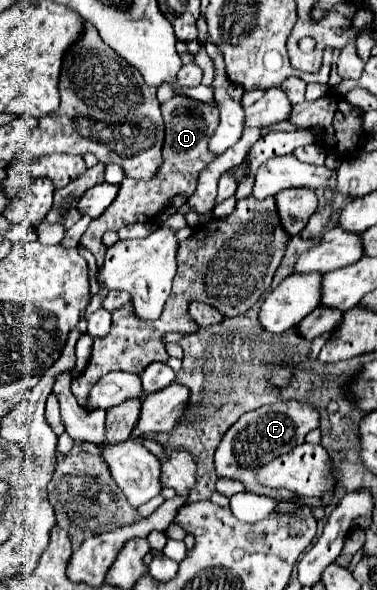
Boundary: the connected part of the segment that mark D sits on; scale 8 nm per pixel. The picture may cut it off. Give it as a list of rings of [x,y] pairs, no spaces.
[[[176,96],[168,102],[162,104],[162,118],[166,124],[166,138],[164,138],[164,148],[162,148],[162,166],[156,172],[156,176],[148,182],[142,180],[130,180],[130,182],[122,182],[116,200],[106,208],[106,212],[92,220],[88,230],[84,232],[80,244],[86,246],[96,262],[98,268],[104,264],[104,254],[106,254],[106,246],[102,244],[102,236],[108,230],[118,232],[120,228],[128,226],[128,224],[136,224],[136,222],[154,222],[160,216],[160,210],[164,210],[164,206],[168,204],[168,198],[180,196],[180,194],[194,194],[196,186],[198,186],[198,176],[200,172],[216,160],[216,154],[208,148],[208,142],[212,138],[212,134],[216,132],[216,126],[220,124],[220,106],[216,100],[212,102],[196,102],[188,96]]]

